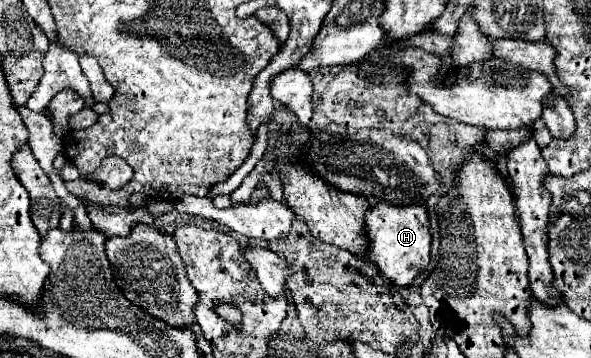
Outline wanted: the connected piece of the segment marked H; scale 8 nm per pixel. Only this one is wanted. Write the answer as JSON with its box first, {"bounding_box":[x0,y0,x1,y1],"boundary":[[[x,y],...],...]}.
{"bounding_box":[366,202,430,288],"boundary":[[[378,202],[370,212],[366,212],[366,234],[370,240],[368,256],[374,260],[378,270],[398,288],[410,286],[418,274],[428,268],[430,262],[430,220],[428,220],[428,206],[414,204],[414,206],[394,206],[386,202]]]}

